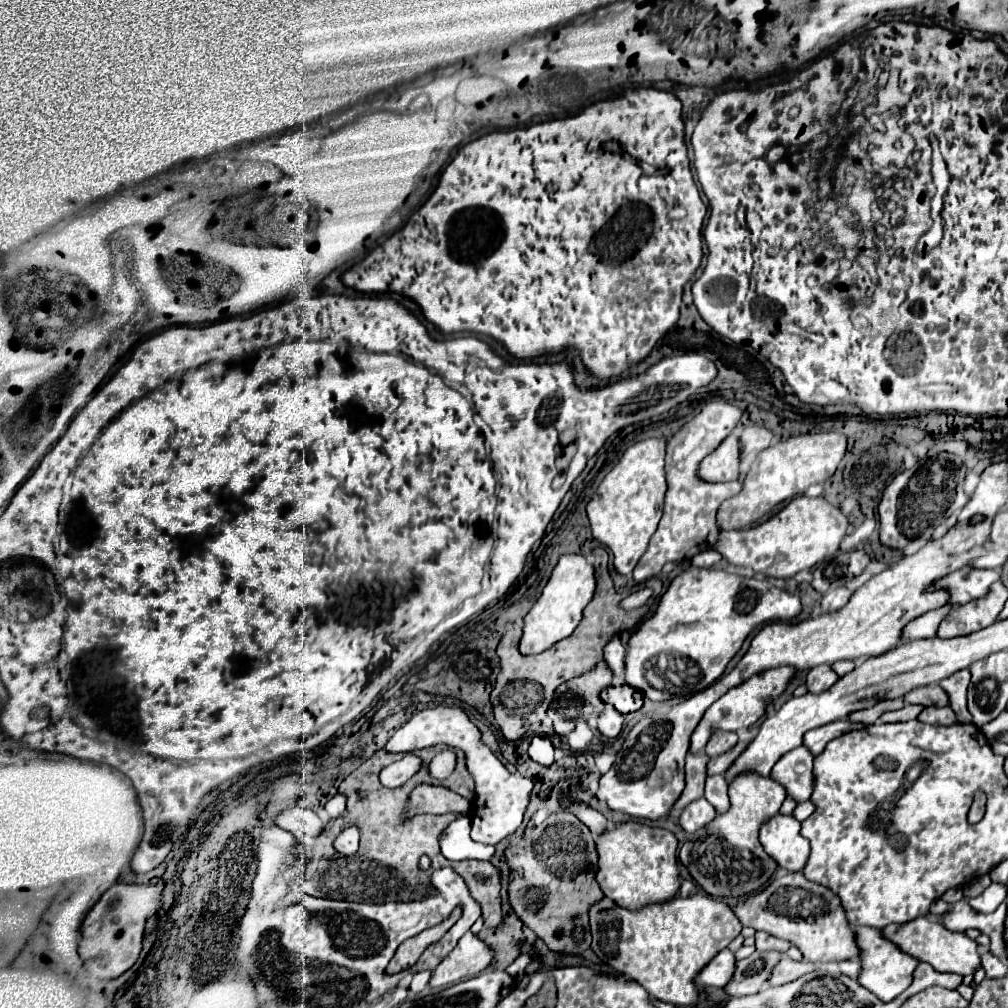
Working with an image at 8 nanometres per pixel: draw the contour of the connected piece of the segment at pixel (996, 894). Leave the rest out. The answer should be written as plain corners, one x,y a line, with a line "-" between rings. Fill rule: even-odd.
993,882
981,896
969,900
969,904
971,904
975,910
979,910
979,912
989,914
989,912
993,912
993,910
1005,900
1005,896
1007,896
1007,884

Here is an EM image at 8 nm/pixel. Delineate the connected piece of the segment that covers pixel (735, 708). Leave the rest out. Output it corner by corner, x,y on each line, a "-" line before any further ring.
781,666
781,668
771,668
771,670
763,670
753,674
749,680
745,680
743,684
731,688
725,696
721,696
715,704
709,706
709,710
705,712
703,720
699,722
697,730
691,736
691,752
699,752
705,748
709,736
713,730
731,730
737,732
741,728
749,728
753,726
765,712
767,708
787,690
787,686
791,684
791,680
795,678
797,670
793,666

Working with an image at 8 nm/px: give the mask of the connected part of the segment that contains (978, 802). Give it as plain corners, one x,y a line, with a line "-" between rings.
977,791
974,794
973,803
968,812
968,822
975,824
979,822
985,813
985,805
987,801
987,796
982,791

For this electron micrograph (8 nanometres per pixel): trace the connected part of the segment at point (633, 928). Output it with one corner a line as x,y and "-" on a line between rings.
695,892
687,898
683,896
673,896
671,900
659,902
659,904
647,904
641,910
627,910
617,906
613,900
603,896
599,902
595,902
589,908
589,926
591,926
591,950
599,956
603,964
613,968
617,974
627,974
633,980
637,980
649,996
675,1004
675,1006
687,1006
697,1002
697,986
693,984
695,974
727,944
741,932
739,920
733,916
727,904
715,900
709,894

